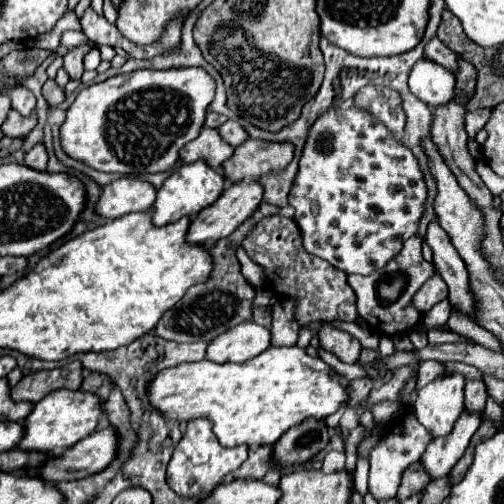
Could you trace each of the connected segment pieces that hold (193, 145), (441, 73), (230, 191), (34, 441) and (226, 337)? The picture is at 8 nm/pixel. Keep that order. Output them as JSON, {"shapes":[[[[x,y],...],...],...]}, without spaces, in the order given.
{"shapes":[[[[202,128],[200,136],[196,140],[192,140],[192,142],[188,142],[180,150],[180,160],[184,164],[204,160],[210,168],[218,170],[220,164],[232,156],[232,152],[234,152],[234,148],[220,138],[218,130]]],[[[418,60],[410,72],[410,90],[418,100],[436,108],[436,104],[448,104],[454,96],[454,74],[436,62]]],[[[248,180],[248,182],[236,182],[226,188],[226,192],[216,200],[216,204],[210,204],[204,208],[204,212],[198,212],[190,226],[188,226],[188,242],[198,244],[198,246],[212,246],[216,240],[226,238],[232,230],[236,230],[246,218],[250,218],[262,202],[262,186],[258,180]]],[[[56,390],[44,396],[34,404],[30,416],[24,418],[24,440],[20,440],[18,448],[36,448],[36,452],[62,452],[88,434],[96,430],[98,418],[102,412],[102,402],[98,396],[88,392],[72,392],[72,390]]],[[[254,322],[236,324],[208,344],[206,360],[216,364],[246,362],[270,346],[270,330]]]]}

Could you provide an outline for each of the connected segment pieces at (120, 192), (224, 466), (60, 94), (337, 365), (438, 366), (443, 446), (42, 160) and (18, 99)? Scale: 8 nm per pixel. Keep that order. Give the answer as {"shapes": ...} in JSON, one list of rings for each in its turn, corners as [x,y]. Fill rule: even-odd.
{"shapes":[[[[120,178],[102,188],[94,206],[98,216],[120,218],[130,212],[148,212],[156,200],[156,188],[138,178]]],[[[204,418],[190,420],[186,426],[186,434],[182,436],[168,464],[166,472],[168,486],[182,498],[206,498],[224,480],[224,476],[234,472],[246,460],[246,456],[248,456],[248,446],[236,446],[236,448],[220,446],[212,432],[212,422]]],[[[46,80],[42,86],[42,96],[46,98],[48,106],[58,106],[64,102],[64,90],[60,86],[56,86],[54,80]]],[[[316,336],[312,338],[310,346],[314,346],[314,348],[318,350],[320,358],[322,358],[334,372],[338,372],[342,378],[346,378],[348,382],[354,380],[354,378],[368,378],[368,372],[366,372],[364,368],[360,368],[360,366],[356,366],[356,364],[344,364],[344,362],[336,360],[336,356],[332,356],[332,354],[328,354],[328,352],[322,352],[322,348],[318,348],[318,338],[316,338]]],[[[436,360],[420,362],[420,364],[418,364],[418,382],[416,382],[416,392],[418,392],[418,388],[424,388],[428,382],[436,380],[438,376],[442,376],[444,372],[446,372],[446,368],[444,368],[442,362],[436,362]]],[[[462,412],[452,434],[444,436],[444,438],[436,438],[428,444],[420,462],[426,470],[426,474],[430,476],[430,480],[438,480],[438,478],[446,476],[450,472],[450,468],[460,460],[472,434],[480,426],[480,418],[482,418],[482,414]]],[[[36,144],[32,150],[26,152],[26,158],[24,158],[24,164],[32,170],[46,170],[46,162],[48,162],[48,156],[46,156],[46,150],[42,144]]],[[[16,86],[10,90],[10,100],[12,100],[12,108],[18,110],[22,116],[30,116],[34,106],[36,106],[36,98],[34,94],[24,88],[24,86]]]]}

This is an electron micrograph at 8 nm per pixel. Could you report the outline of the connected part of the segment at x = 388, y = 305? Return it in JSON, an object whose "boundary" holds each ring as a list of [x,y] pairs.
{"boundary":[[[412,236],[410,240],[404,242],[402,252],[390,262],[390,266],[386,266],[386,270],[382,268],[368,276],[358,276],[358,274],[348,276],[348,284],[358,298],[358,312],[368,322],[370,330],[384,336],[394,336],[414,330],[422,320],[422,312],[412,306],[412,298],[420,290],[420,286],[432,276],[432,272],[434,266],[422,258],[422,238]]]}

